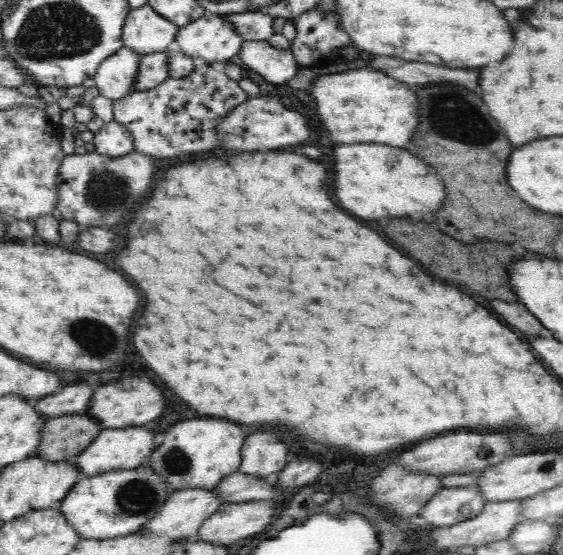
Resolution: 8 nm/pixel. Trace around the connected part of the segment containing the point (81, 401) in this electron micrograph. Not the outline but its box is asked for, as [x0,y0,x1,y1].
[33,383,93,420]

